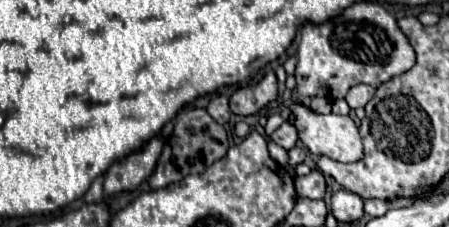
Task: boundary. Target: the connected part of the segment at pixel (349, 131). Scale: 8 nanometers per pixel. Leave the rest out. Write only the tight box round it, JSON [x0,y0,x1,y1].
[292,104,364,162]

